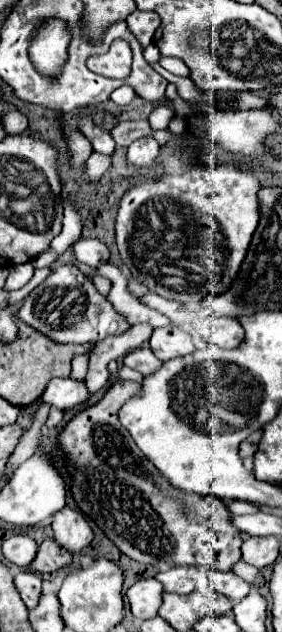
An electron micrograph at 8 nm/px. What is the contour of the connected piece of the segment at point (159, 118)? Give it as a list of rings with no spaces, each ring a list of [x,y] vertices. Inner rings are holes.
[[[159,106],[153,110],[148,117],[151,129],[157,131],[157,129],[167,129],[168,124],[173,117],[173,112],[165,106]]]

